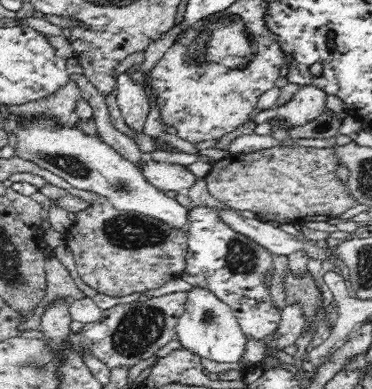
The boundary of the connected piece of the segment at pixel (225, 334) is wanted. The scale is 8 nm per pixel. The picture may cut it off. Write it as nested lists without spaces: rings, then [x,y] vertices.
[[[193,287],[187,292],[185,312],[176,324],[176,339],[183,348],[201,358],[215,362],[238,362],[243,356],[248,339],[230,306],[221,302],[210,290]]]

